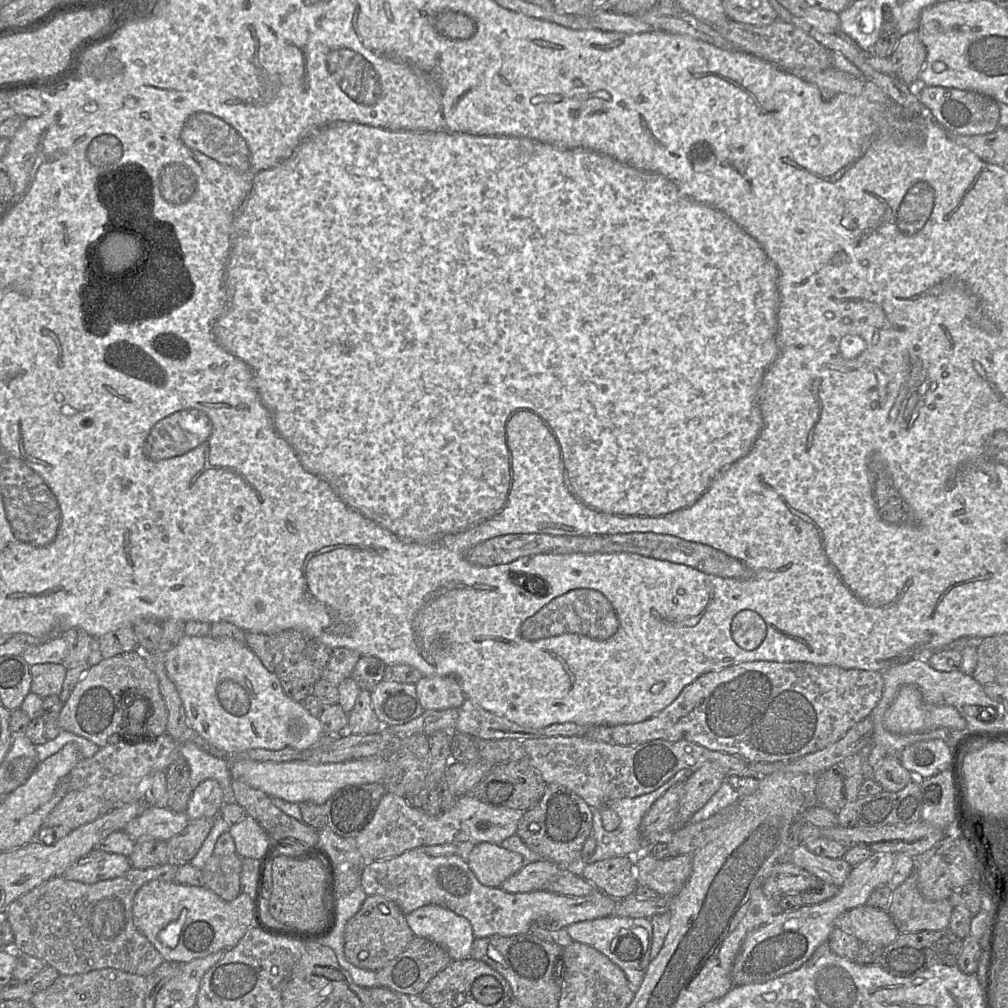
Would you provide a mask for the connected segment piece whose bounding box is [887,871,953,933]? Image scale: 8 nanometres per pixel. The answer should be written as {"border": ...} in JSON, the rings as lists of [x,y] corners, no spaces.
{"border":[[[913,871],[900,885],[893,888],[887,912],[893,919],[900,933],[911,933],[923,930],[947,929],[950,923],[953,906],[949,898],[937,901],[925,899],[918,889],[916,874]]]}

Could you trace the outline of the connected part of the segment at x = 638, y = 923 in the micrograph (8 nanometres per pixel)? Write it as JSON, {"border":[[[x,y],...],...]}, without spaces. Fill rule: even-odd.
{"border":[[[607,916],[576,922],[565,928],[573,941],[587,944],[622,969],[632,989],[637,990],[651,962],[652,923],[650,918]]]}

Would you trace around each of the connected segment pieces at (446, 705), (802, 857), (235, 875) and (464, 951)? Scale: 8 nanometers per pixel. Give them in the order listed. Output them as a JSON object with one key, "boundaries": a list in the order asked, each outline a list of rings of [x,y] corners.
{"boundaries":[[[[422,676],[415,688],[424,711],[459,709],[466,699],[459,683],[451,676]]],[[[803,843],[797,845],[789,854],[789,860],[814,874],[820,881],[841,887],[848,878],[852,866],[843,858],[829,858],[809,851]]],[[[212,854],[202,869],[205,885],[225,901],[234,900],[241,892],[242,857]]],[[[429,904],[406,914],[406,920],[414,936],[441,946],[452,960],[470,957],[475,937],[465,917],[447,908]]]]}

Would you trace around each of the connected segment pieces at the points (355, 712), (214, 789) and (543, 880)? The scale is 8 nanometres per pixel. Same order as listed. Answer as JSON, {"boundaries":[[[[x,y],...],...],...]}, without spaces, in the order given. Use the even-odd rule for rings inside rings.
{"boundaries":[[[[361,690],[355,705],[348,714],[347,732],[352,734],[373,734],[383,728],[383,724],[377,718],[369,691]]],[[[206,779],[192,790],[185,812],[190,820],[216,817],[223,804],[223,791],[219,783]]],[[[547,860],[526,863],[517,873],[507,878],[500,888],[509,893],[545,890],[547,882],[559,868],[561,867]]]]}

